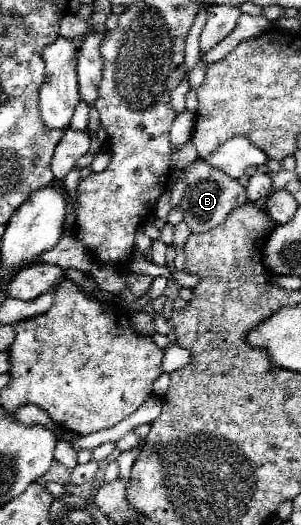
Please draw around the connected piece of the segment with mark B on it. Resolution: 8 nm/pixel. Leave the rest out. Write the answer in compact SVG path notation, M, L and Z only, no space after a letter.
M198 159L186 167L186 189L180 201L180 209L192 233L204 233L208 229L214 229L216 225L226 221L228 213L232 213L234 209L246 203L248 203L248 195L246 189L238 183L238 179L228 177L224 171L208 165L204 159Z

